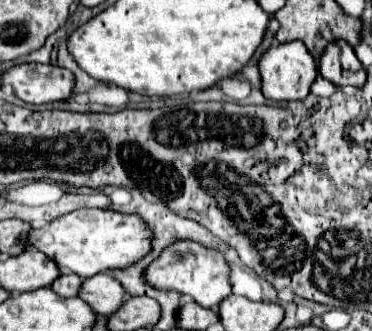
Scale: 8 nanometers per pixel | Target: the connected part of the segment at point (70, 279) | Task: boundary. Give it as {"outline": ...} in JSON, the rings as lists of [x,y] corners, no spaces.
{"outline":[[[60,274],[60,276],[50,284],[50,288],[52,288],[54,292],[58,292],[58,296],[76,296],[80,284],[82,284],[82,278],[80,278],[78,274]]]}

